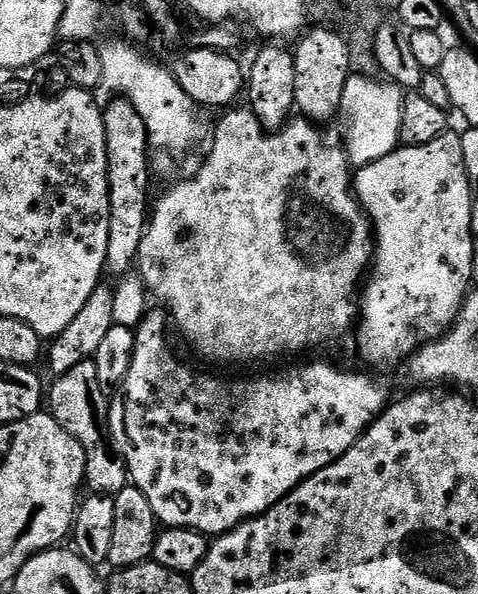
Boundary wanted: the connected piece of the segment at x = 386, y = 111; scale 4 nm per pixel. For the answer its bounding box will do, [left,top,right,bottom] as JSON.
[340,76,406,168]

